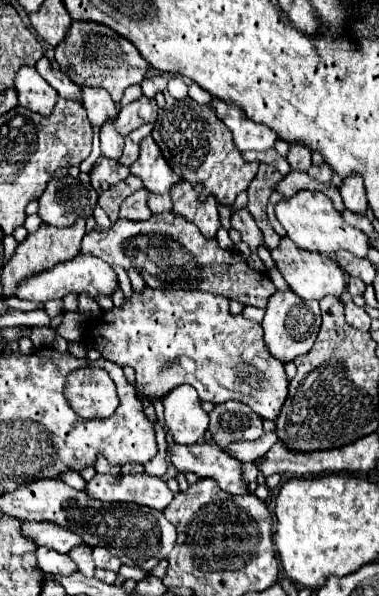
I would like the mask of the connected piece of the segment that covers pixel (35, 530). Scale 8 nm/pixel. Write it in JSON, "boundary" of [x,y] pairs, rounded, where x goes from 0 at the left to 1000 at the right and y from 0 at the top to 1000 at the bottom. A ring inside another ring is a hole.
{"boundary":[[[55,878],[55,898],[82,904],[98,914],[119,914],[156,928],[177,928],[203,911],[219,911],[172,884],[150,884],[145,878]]]}

